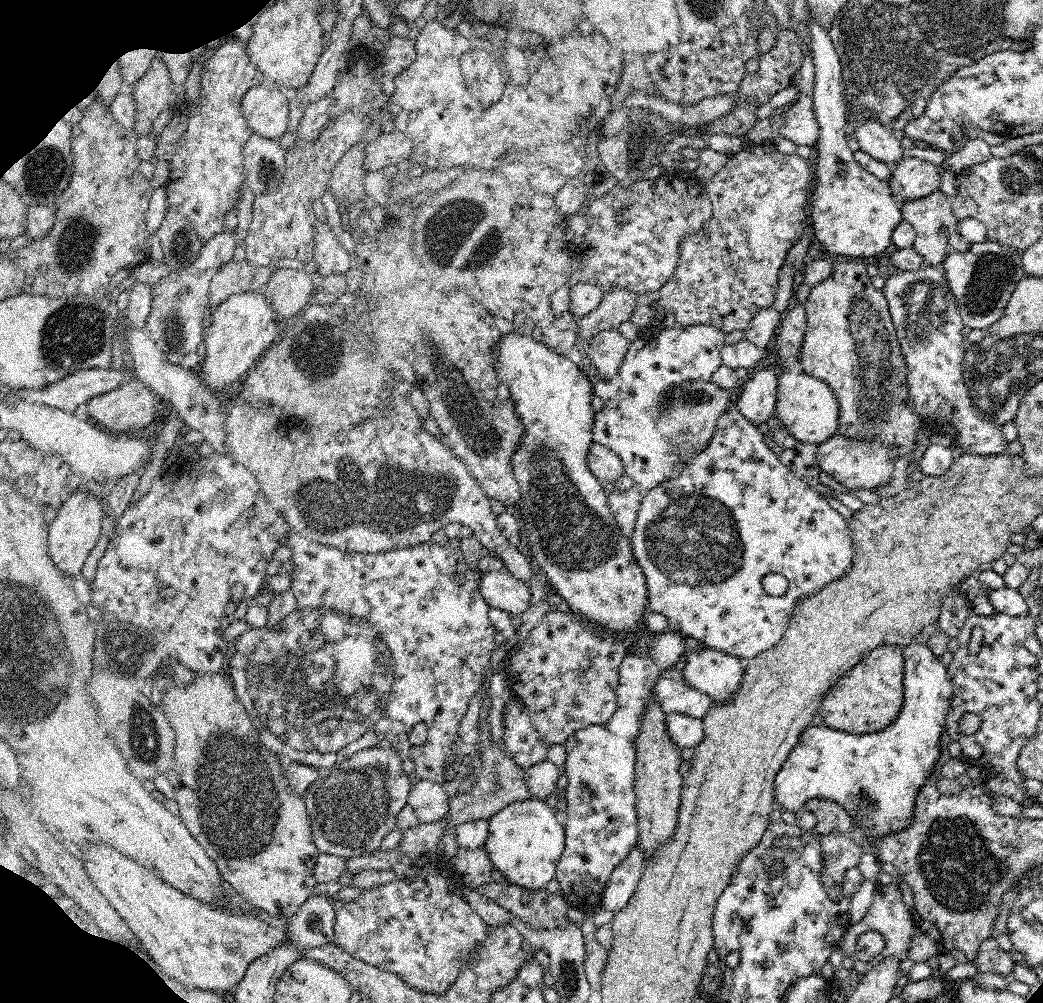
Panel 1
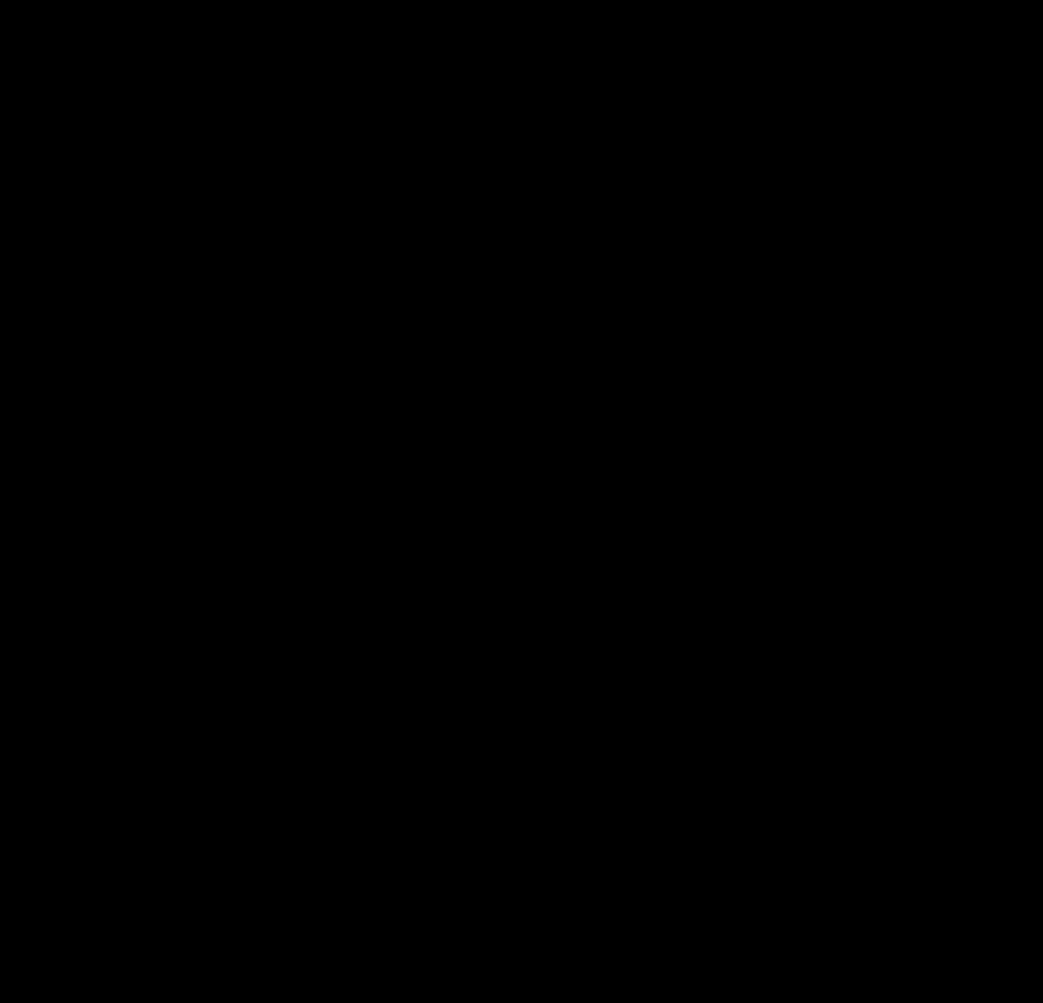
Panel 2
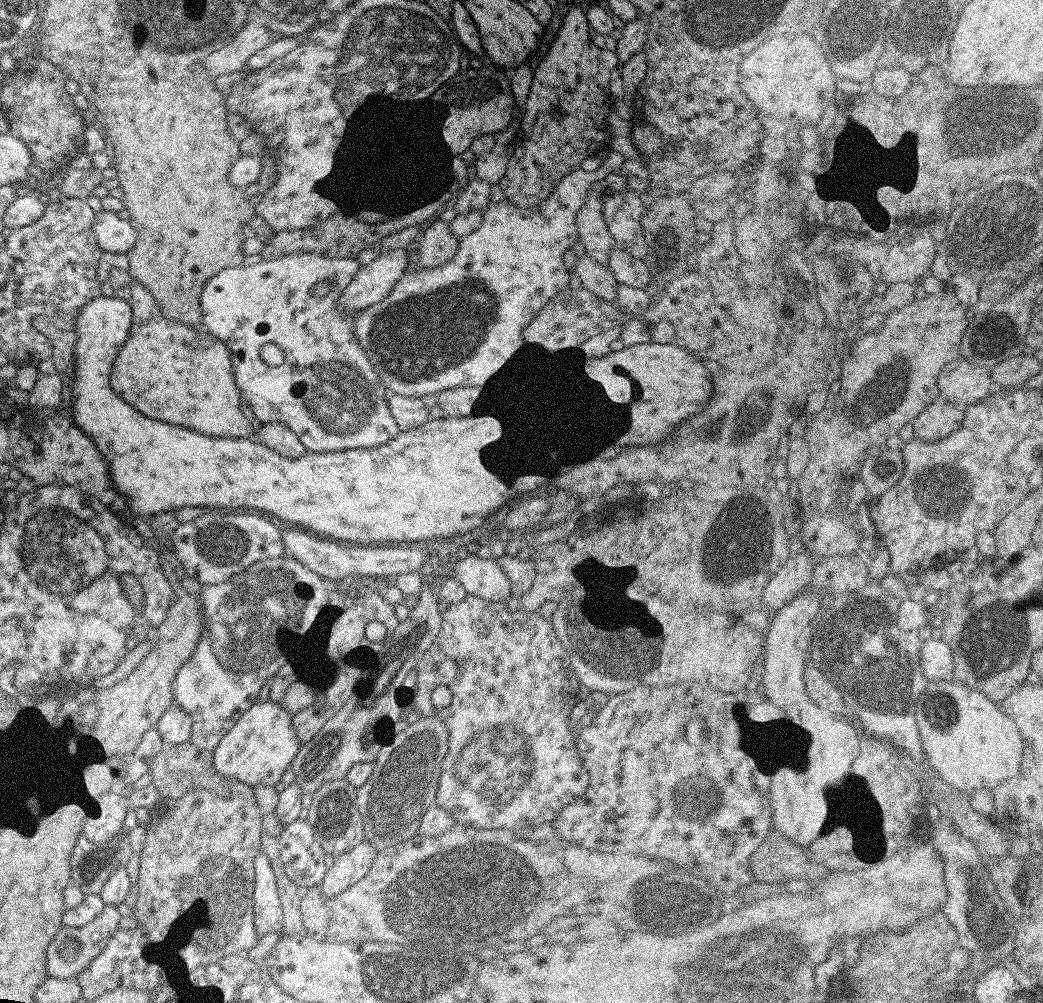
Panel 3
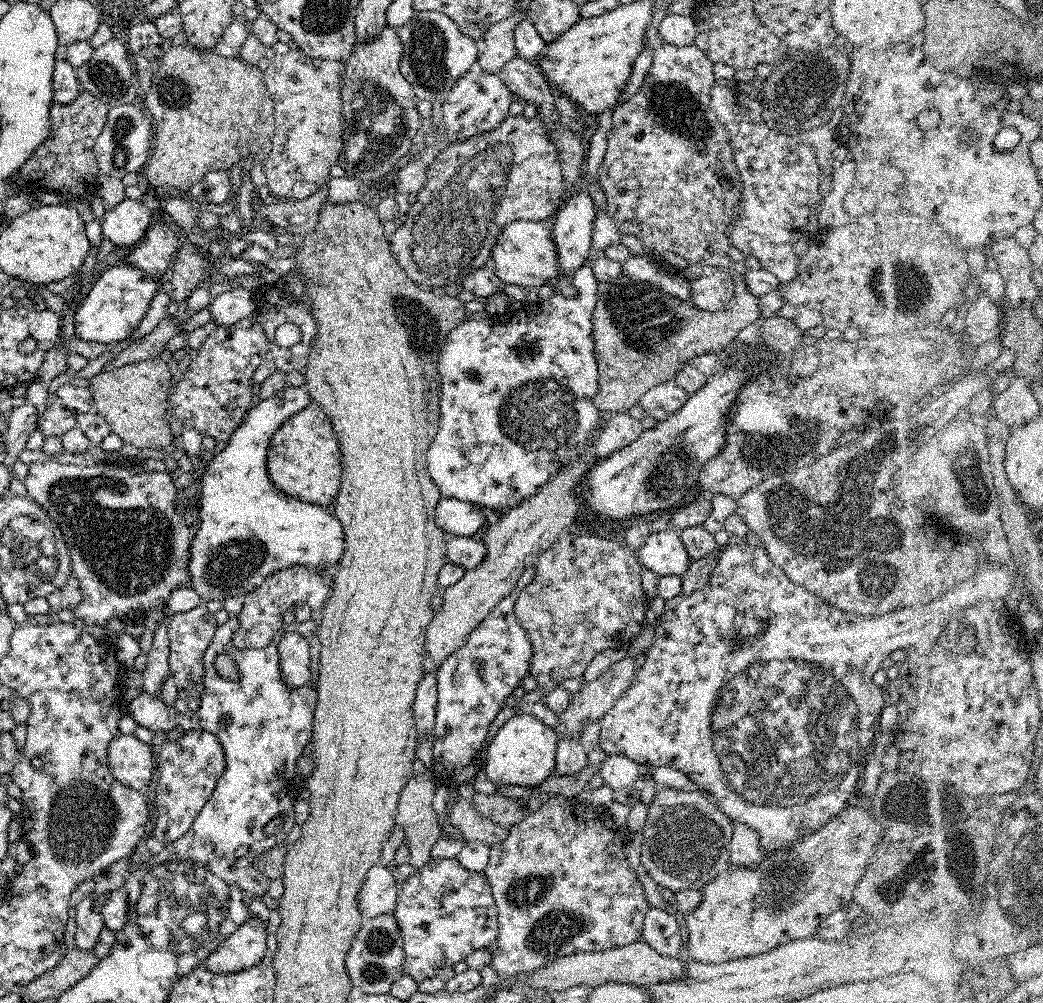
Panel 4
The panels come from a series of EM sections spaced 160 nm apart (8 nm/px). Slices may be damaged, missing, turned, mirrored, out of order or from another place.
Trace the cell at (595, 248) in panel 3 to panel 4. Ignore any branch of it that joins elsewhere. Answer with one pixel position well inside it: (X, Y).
(641, 336)

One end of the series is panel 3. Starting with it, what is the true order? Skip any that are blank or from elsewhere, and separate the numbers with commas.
3, 1, 4

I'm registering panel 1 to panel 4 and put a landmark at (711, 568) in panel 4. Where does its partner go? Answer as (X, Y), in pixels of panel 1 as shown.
(471, 576)

